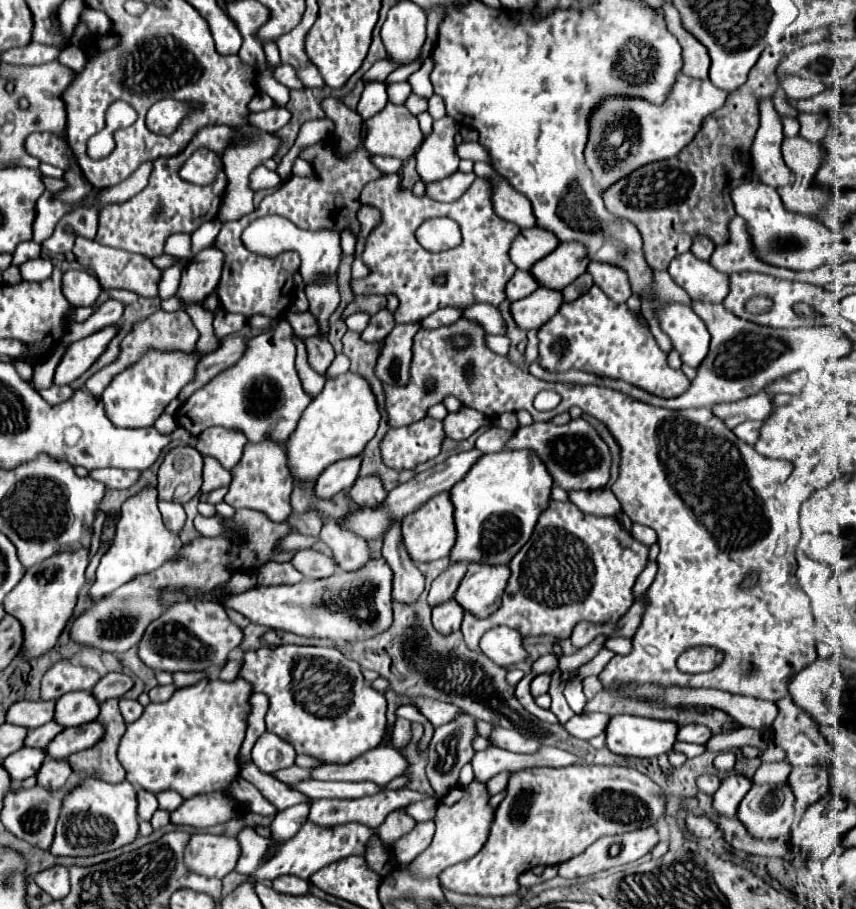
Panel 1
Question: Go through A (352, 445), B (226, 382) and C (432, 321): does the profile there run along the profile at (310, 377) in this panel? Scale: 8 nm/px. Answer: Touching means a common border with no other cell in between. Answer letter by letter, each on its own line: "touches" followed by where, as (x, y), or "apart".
A: touches (322, 388)
B: touches (297, 371)
C: apart

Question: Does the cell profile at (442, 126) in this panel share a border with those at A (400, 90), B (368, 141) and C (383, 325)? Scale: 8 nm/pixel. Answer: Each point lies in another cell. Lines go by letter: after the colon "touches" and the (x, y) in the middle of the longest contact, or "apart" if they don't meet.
A: apart
B: touches (419, 145)
C: apart

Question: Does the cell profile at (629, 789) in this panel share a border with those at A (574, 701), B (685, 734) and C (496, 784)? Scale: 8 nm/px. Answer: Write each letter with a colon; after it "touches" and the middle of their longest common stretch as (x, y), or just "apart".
A: apart
B: apart
C: touches (507, 781)

